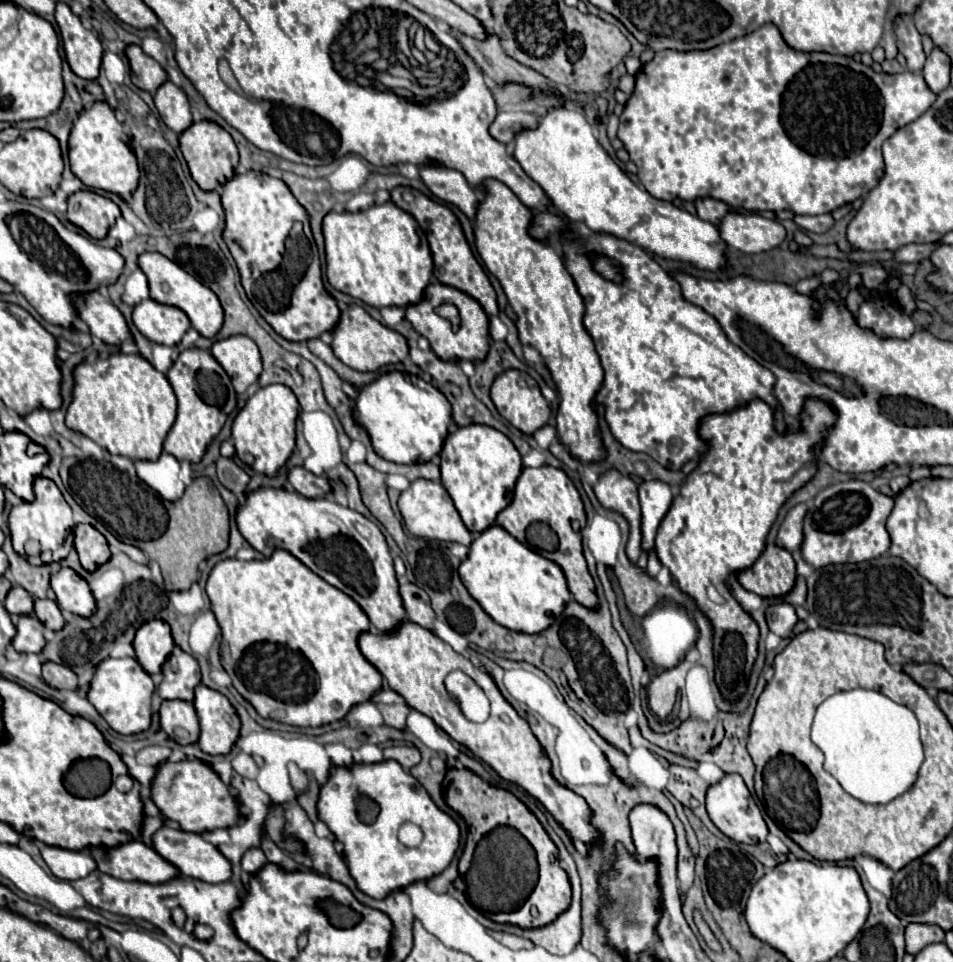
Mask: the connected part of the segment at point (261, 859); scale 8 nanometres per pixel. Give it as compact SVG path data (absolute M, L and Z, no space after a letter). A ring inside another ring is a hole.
M250 848L242 856L242 868L248 874L256 874L264 864L266 864L266 856L264 856L264 852L260 848Z

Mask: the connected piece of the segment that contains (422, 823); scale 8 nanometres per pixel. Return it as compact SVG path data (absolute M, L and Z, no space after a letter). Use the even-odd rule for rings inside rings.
M396 760L336 768L320 788L316 810L318 818L326 822L336 840L344 844L344 860L356 886L372 898L384 898L388 892L400 890L412 882L434 878L450 864L460 844L458 824L432 802L424 786ZM358 794L366 794L380 804L380 814L374 824L362 824L358 820L354 806ZM404 822L422 828L424 840L418 848L400 844L398 828Z

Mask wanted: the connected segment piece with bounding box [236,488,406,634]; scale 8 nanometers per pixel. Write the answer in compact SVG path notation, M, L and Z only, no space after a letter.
M260 488L248 494L246 504L238 508L236 524L240 534L264 556L270 556L268 540L276 540L276 548L288 550L328 584L352 596L378 632L394 632L406 620L388 544L380 528L360 512L326 498L310 500L288 490Z

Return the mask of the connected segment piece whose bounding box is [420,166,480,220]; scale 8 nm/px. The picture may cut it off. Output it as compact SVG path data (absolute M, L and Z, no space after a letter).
M422 166L420 176L436 198L458 206L470 220L476 218L480 196L460 172L444 166Z

